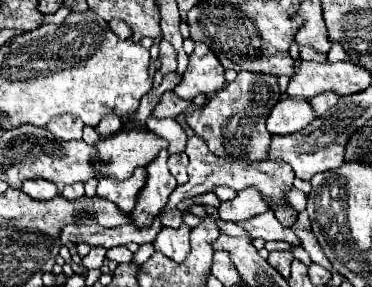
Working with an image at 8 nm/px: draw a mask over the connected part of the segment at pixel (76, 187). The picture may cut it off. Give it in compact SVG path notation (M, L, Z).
M76 182L76 184L64 186L64 190L62 190L62 196L64 196L64 198L68 198L68 200L82 198L82 196L84 196L84 184L82 184L82 182Z

